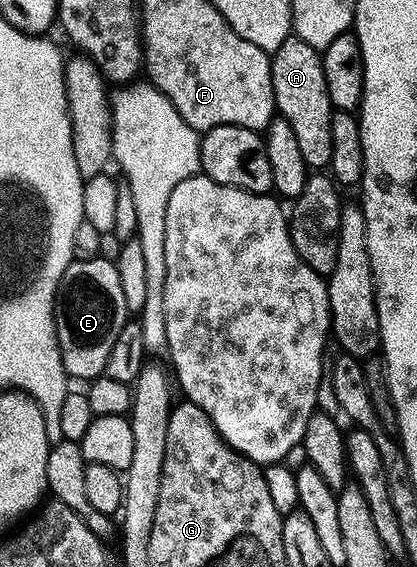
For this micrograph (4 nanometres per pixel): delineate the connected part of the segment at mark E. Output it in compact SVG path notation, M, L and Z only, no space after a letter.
M93 256L93 258L77 257L69 264L64 273L64 280L60 283L60 293L56 299L58 348L62 352L64 372L69 379L91 380L101 377L106 368L106 360L110 360L114 340L118 340L118 332L122 332L122 328L128 321L130 321L130 312L126 308L126 296L122 296L122 284L118 284L118 268L115 262Z

